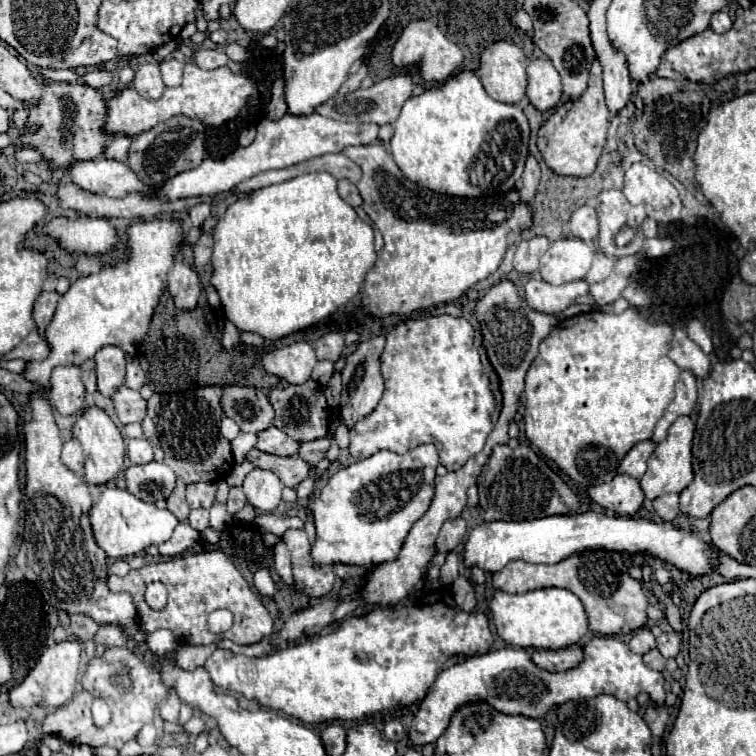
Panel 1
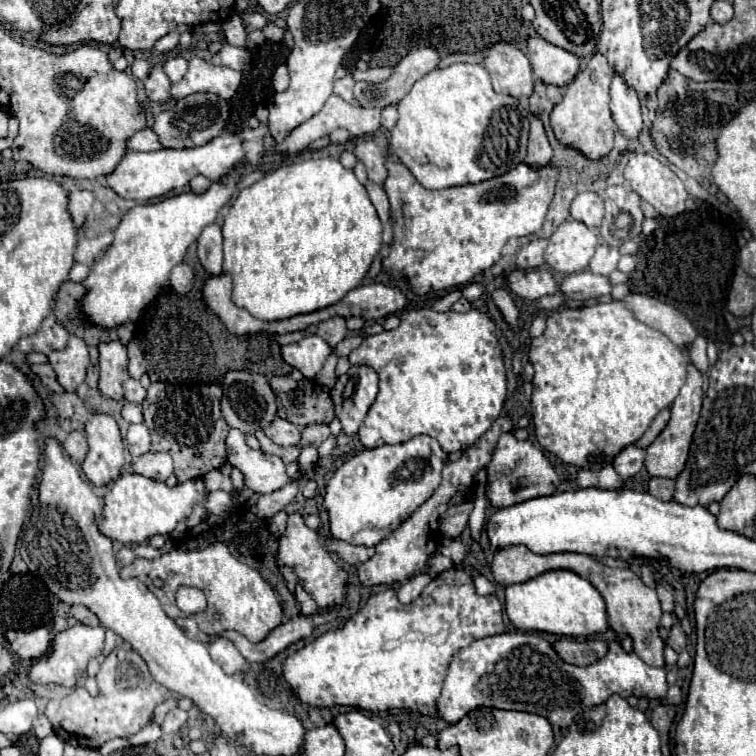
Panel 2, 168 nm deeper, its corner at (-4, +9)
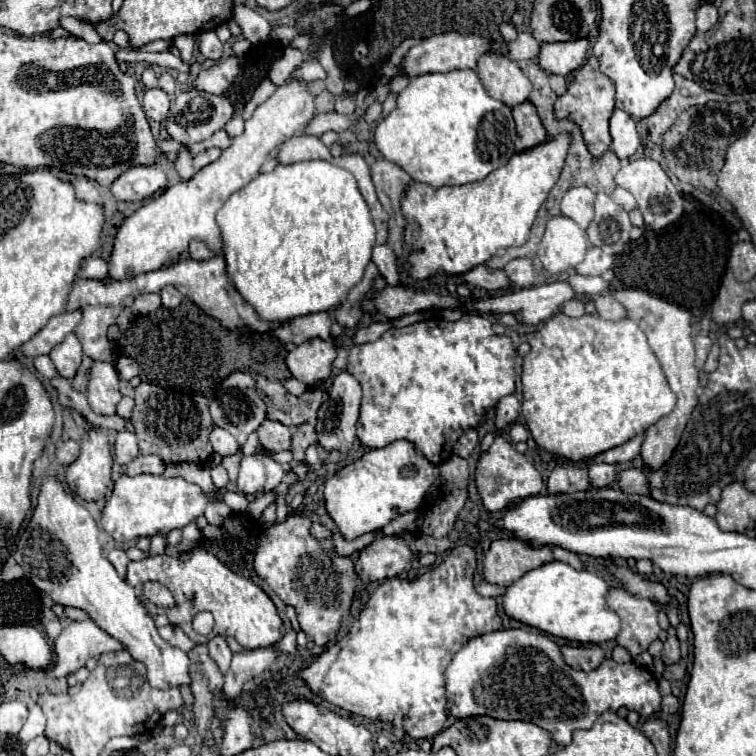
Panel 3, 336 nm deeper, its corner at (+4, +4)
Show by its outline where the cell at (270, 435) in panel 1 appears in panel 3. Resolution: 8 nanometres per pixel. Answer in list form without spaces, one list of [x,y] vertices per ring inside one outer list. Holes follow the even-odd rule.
[[[263,420],[257,428],[261,446],[267,450],[289,450],[291,448],[291,430],[275,420]]]

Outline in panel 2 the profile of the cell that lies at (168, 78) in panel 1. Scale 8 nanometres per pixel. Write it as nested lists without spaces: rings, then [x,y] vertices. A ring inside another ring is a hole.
[[[181,55],[171,57],[171,59],[163,65],[163,69],[165,69],[165,73],[169,75],[169,79],[171,79],[173,83],[177,83],[177,81],[181,81],[183,75],[187,73],[187,59],[181,57]]]

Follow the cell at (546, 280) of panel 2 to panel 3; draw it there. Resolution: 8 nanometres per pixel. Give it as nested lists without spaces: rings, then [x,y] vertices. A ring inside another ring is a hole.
[[[479,264],[463,274],[463,280],[473,286],[481,286],[487,290],[509,290],[511,282],[507,280],[503,270],[493,270],[485,264]]]

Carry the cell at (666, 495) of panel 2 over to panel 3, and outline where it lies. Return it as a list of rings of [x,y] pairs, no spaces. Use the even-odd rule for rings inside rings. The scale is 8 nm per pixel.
[[[625,468],[617,476],[617,484],[627,494],[649,494],[647,492],[647,476],[643,470],[637,468]]]

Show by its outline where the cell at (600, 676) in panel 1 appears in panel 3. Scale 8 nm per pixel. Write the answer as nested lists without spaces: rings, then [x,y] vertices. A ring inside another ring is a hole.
[[[523,626],[497,630],[469,640],[451,660],[445,672],[449,714],[455,718],[491,716],[499,720],[533,722],[547,732],[559,746],[571,744],[573,730],[587,730],[605,710],[617,712],[621,706],[649,718],[661,712],[661,694],[655,676],[635,664],[605,660],[597,670],[581,672],[565,664],[559,646],[541,630]],[[477,686],[477,700],[475,700]],[[525,686],[525,688],[523,688]],[[525,690],[525,718],[523,718]],[[585,696],[585,706],[583,706]]]

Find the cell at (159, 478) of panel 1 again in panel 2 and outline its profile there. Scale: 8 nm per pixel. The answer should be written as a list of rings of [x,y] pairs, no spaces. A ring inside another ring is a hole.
[[[145,453],[133,461],[133,471],[155,481],[167,481],[173,475],[173,459],[167,453]]]

